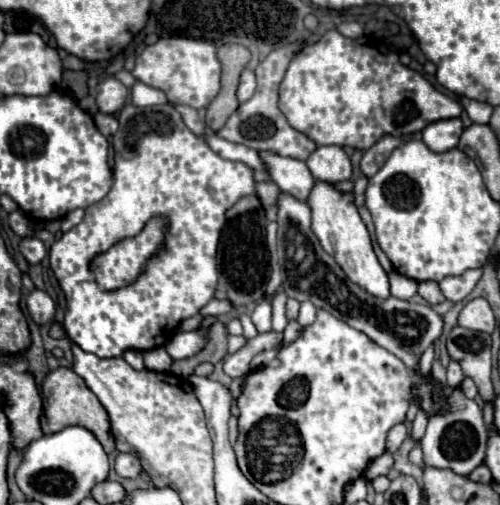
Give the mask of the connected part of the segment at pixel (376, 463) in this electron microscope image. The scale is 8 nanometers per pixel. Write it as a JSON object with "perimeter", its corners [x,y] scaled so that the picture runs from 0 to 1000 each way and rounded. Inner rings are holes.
{"perimeter":[[[768,895],[764,903],[756,903],[752,911],[744,911],[744,919],[736,923],[736,931],[732,931],[732,947],[736,950],[748,950],[752,943],[772,943],[780,931],[784,931],[784,923],[788,923],[788,903],[784,903],[784,895]]]}

